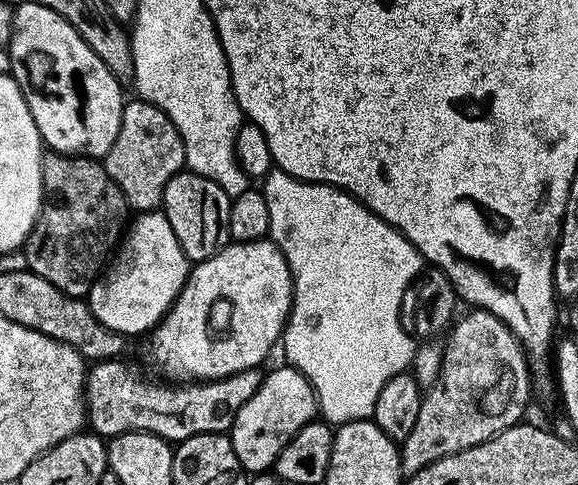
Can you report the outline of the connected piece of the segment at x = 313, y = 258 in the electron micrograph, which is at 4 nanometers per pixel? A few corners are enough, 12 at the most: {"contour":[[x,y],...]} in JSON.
{"contour":[[274,168],[284,360],[330,426],[413,364],[422,255],[333,185]]}

